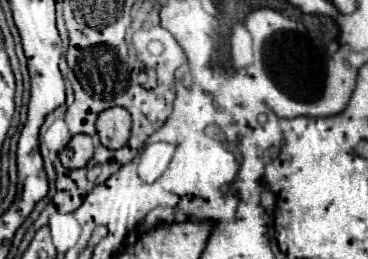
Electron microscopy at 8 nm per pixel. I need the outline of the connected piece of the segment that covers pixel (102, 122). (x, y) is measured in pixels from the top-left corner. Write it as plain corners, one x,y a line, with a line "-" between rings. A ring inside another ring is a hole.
121,106
107,108
97,116
97,136
101,144
111,150
117,150
127,144
129,130
131,130
131,114

